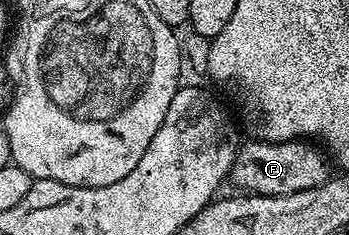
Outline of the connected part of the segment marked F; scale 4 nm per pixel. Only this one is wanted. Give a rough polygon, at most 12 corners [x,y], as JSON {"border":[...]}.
{"border":[[302,138],[239,143],[235,189],[255,196],[312,190],[332,175]]}

